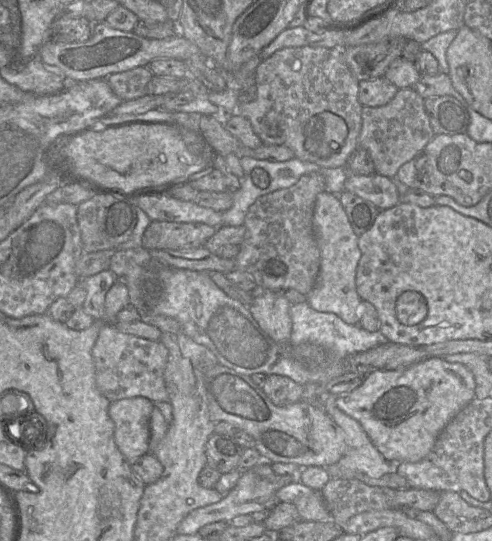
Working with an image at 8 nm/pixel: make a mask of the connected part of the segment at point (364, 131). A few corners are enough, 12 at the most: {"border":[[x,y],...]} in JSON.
{"border":[[414,88],[363,106],[358,147],[390,179],[435,135]]}

